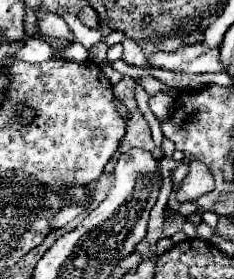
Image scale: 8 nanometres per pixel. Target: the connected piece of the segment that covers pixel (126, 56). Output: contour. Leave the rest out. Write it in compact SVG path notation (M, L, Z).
M123 39L123 61L127 65L133 65L133 67L143 67L147 69L147 57L143 55L141 51L141 45L137 41L131 41L131 39Z

